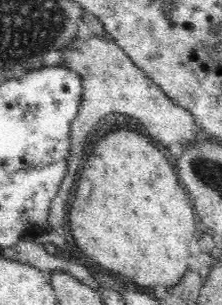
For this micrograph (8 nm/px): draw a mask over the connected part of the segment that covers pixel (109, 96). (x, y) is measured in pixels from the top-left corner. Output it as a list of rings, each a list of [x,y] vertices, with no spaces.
[[[100,35],[89,37],[88,40],[76,38],[60,51],[64,59],[62,65],[78,73],[83,81],[83,98],[79,113],[71,126],[70,156],[73,158],[68,158],[66,175],[49,210],[48,220],[53,228],[60,228],[66,222],[71,192],[78,179],[78,165],[84,162],[84,158],[80,158],[82,142],[96,122],[102,121],[112,112],[126,114],[138,120],[142,128],[148,130],[148,136],[164,146],[177,142],[182,144],[184,141],[192,143],[196,141],[194,136],[199,130],[192,113],[177,105],[151,78],[148,78],[114,39]]]

